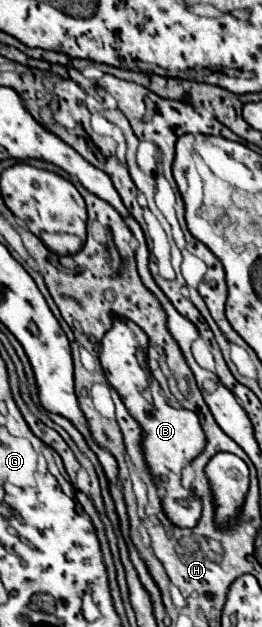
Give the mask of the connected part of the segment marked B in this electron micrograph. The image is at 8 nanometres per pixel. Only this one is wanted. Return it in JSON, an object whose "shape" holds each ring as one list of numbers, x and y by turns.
{"shape":[[118,318,114,326,104,334,100,342,100,364,104,368,108,384,120,394,128,412,142,428,142,452,152,472,154,484,162,488,162,508,168,520,180,528,194,528,202,514,200,498,194,498,192,490,182,486,182,470,202,452,204,432,198,416,182,406,170,406,162,396,158,382,152,382,136,360,136,348,142,342,140,330,132,330,128,320]]}

